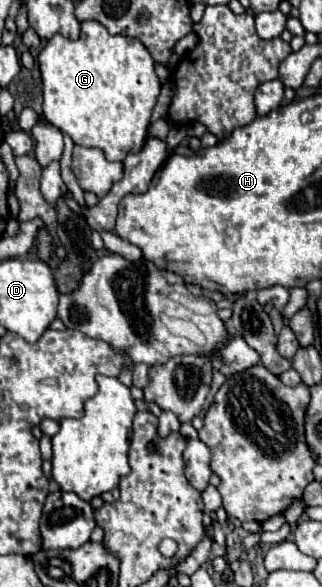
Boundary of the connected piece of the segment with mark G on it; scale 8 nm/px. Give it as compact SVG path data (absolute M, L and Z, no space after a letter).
M84 21L76 41L54 35L38 55L44 93L44 117L80 147L104 151L108 161L138 153L160 95L160 81L148 49L124 35L110 35L98 21Z

